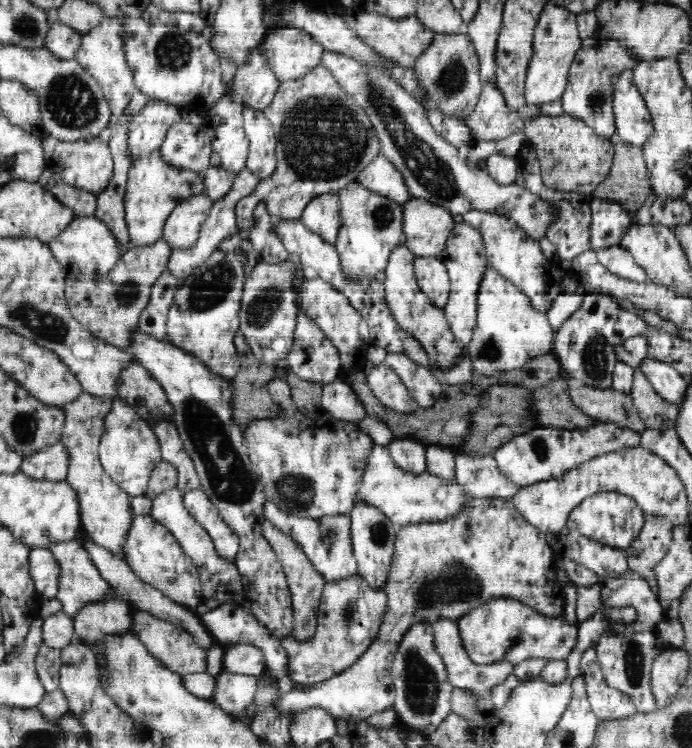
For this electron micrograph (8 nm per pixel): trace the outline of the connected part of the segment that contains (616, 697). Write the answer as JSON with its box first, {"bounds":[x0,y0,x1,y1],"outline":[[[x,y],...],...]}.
{"bounds":[580,646,636,721],"outline":[[[594,646],[586,648],[580,668],[580,674],[586,681],[588,701],[593,713],[602,721],[630,716],[636,712],[634,704],[624,692],[607,686],[596,654]]]}

